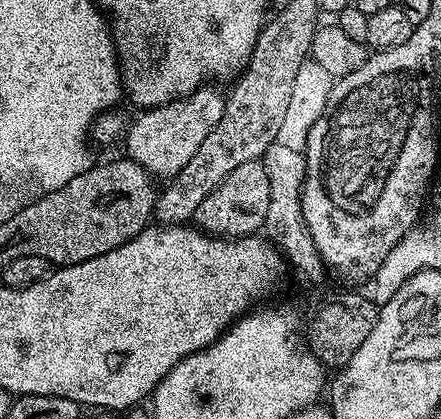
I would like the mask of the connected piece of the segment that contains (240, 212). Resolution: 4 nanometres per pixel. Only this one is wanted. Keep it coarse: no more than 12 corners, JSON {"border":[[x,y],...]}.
{"border":[[256,159],[231,169],[192,222],[242,239],[265,226],[269,186]]}

